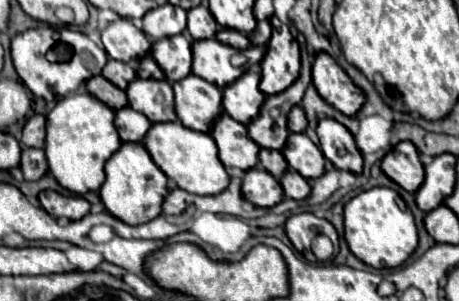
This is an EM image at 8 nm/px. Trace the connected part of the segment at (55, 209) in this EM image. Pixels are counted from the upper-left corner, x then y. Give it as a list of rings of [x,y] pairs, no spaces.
[[[46,189],[38,195],[38,199],[52,217],[66,217],[66,219],[76,221],[76,219],[82,219],[90,211],[90,203],[78,195],[62,195],[52,189]]]

